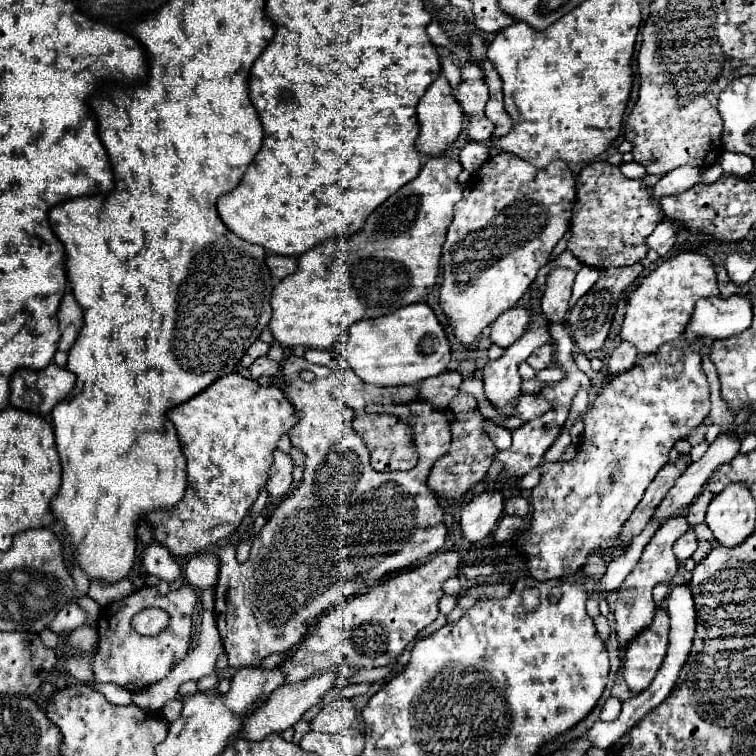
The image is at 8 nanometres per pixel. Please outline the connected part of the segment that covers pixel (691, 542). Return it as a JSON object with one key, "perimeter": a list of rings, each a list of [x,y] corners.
{"perimeter":[[[689,529],[685,535],[681,535],[681,537],[677,539],[677,543],[673,545],[675,557],[677,557],[680,562],[685,562],[687,557],[691,557],[695,549],[697,549],[697,539],[695,539],[695,533],[693,533],[693,529]]]}

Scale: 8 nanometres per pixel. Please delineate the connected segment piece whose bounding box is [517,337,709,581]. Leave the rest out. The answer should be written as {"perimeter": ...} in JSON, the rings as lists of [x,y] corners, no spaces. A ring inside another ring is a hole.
{"perimeter":[[[681,337],[675,343],[663,345],[655,355],[645,355],[629,371],[615,375],[595,397],[589,413],[585,415],[585,431],[575,459],[543,463],[543,477],[531,491],[531,527],[517,539],[523,555],[527,555],[529,573],[535,579],[547,581],[573,575],[585,565],[585,557],[589,553],[605,553],[613,547],[621,525],[629,519],[659,469],[669,461],[669,451],[675,441],[687,439],[687,435],[709,415],[709,383],[701,367],[701,347],[703,339],[697,339],[697,343],[685,343],[685,337]]]}

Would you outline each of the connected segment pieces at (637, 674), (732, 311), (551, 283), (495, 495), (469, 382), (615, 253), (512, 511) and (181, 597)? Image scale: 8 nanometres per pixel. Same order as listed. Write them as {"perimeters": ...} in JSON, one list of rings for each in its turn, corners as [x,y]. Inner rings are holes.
{"perimeters":[[[[657,607],[651,625],[625,647],[621,675],[633,693],[641,693],[657,675],[669,643],[667,611]]],[[[747,295],[723,297],[703,297],[695,303],[693,317],[685,329],[687,341],[693,341],[693,335],[709,339],[725,339],[745,331],[751,325],[753,305]]],[[[555,269],[549,273],[541,297],[541,309],[551,323],[563,323],[569,311],[573,279],[575,279],[575,271],[571,269]]],[[[483,491],[461,507],[461,535],[475,543],[485,539],[503,513],[503,495],[499,491]]],[[[469,377],[469,379],[463,379],[463,383],[459,385],[459,393],[467,393],[467,395],[473,395],[477,399],[479,405],[489,405],[489,401],[485,399],[485,393],[483,393],[483,381],[479,377]]],[[[599,159],[581,169],[573,207],[573,235],[567,249],[581,263],[595,269],[633,265],[647,255],[645,237],[649,237],[661,221],[663,211],[659,203],[651,199],[641,179],[627,179],[621,175],[619,167]]],[[[509,497],[505,499],[505,513],[507,515],[521,515],[525,517],[529,511],[529,501],[523,497]]],[[[183,585],[177,591],[169,591],[167,595],[159,595],[155,587],[141,587],[135,593],[131,593],[125,599],[119,599],[107,607],[101,609],[99,621],[97,621],[97,633],[99,643],[97,651],[93,653],[93,677],[95,681],[109,681],[115,685],[125,687],[131,693],[143,691],[145,687],[165,679],[169,671],[187,655],[189,643],[191,643],[191,615],[197,603],[197,593]],[[145,607],[159,607],[169,613],[169,627],[155,635],[155,637],[143,637],[131,627],[131,619],[135,613],[139,613]],[[135,685],[135,687],[131,687]]]]}

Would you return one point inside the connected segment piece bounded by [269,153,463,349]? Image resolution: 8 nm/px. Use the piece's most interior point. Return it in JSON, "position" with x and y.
{"position":[393,261]}

